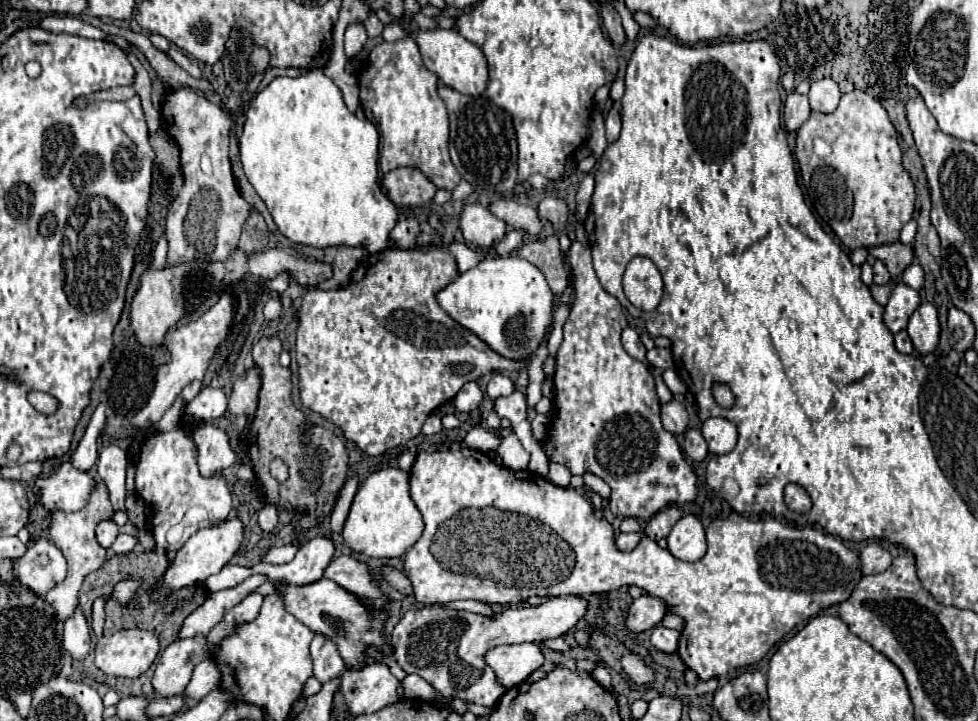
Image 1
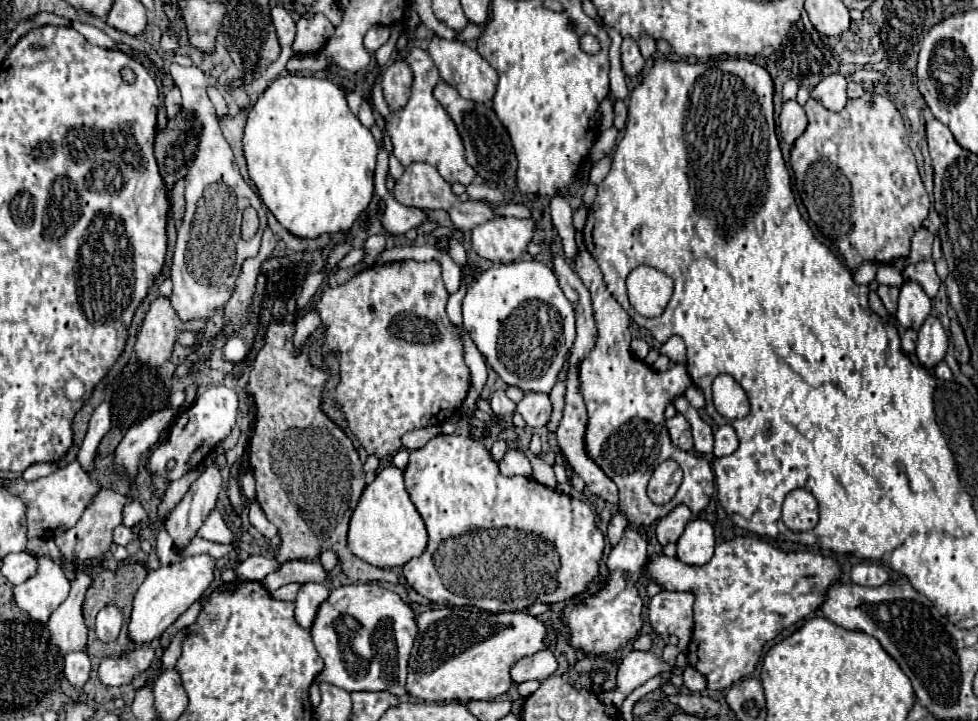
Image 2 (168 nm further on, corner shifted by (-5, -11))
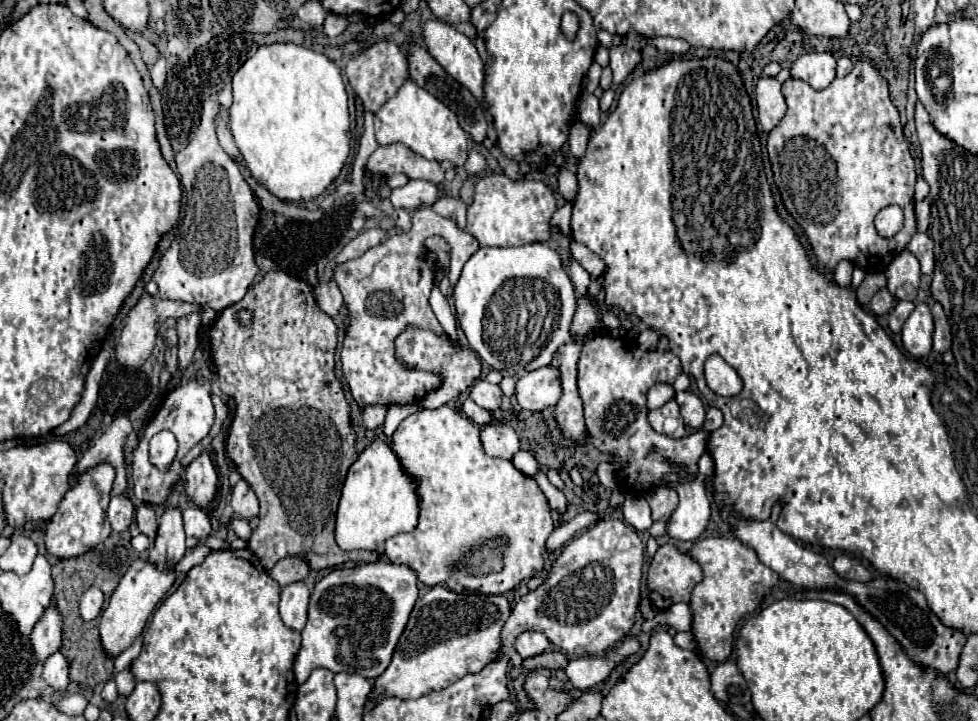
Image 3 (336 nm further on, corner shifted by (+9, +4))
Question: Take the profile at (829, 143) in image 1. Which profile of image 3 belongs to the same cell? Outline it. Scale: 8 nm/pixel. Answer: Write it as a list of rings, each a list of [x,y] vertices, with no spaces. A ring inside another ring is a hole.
[[[857,60],[855,68],[847,76],[835,78],[825,90],[813,90],[807,82],[789,78],[783,84],[783,96],[787,112],[769,132],[767,154],[783,202],[793,204],[791,216],[803,228],[817,262],[829,272],[835,272],[835,266],[841,260],[851,260],[865,272],[885,272],[891,260],[903,252],[905,244],[909,244],[913,234],[917,234],[913,208],[913,186],[917,178],[915,160],[903,134],[899,110],[889,98],[887,80],[875,66]],[[891,204],[899,204],[903,208],[905,226],[897,232],[897,236],[887,240],[875,232],[873,220],[879,210]]]

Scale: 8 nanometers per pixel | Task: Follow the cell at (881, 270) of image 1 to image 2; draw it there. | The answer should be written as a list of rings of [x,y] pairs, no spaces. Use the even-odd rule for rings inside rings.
[[[879,285],[879,289],[877,289],[877,295],[881,297],[881,301],[883,301],[883,305],[885,305],[885,309],[893,315],[895,313],[895,309],[897,309],[897,297],[899,297],[899,287],[891,287],[891,285]]]

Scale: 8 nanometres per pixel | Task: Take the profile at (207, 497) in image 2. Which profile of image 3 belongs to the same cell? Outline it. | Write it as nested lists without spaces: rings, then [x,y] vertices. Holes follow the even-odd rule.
[[[167,508],[159,518],[159,530],[155,538],[155,546],[149,552],[149,560],[153,564],[161,564],[161,568],[173,568],[185,554],[185,530],[181,510]]]

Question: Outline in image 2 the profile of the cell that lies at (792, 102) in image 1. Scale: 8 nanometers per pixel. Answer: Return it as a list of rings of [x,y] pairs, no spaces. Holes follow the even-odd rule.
[[[785,101],[779,119],[781,119],[781,125],[779,125],[781,137],[789,145],[793,145],[795,139],[803,135],[803,131],[807,129],[807,113],[797,101]]]

